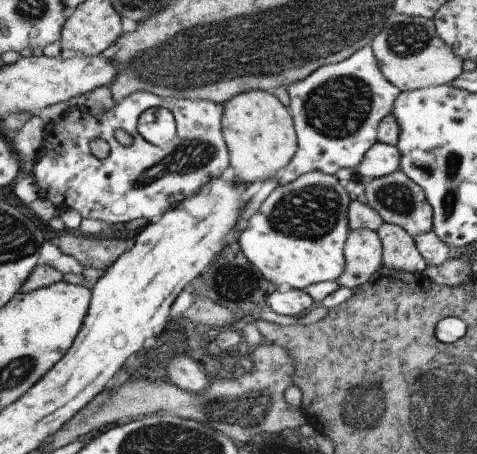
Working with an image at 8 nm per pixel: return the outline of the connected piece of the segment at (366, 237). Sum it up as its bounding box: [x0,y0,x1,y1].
[336,228,381,290]

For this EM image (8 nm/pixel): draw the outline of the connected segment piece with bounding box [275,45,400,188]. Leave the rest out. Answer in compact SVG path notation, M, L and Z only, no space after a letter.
M369 45L359 48L343 61L321 66L307 79L289 86L286 92L290 100L289 110L294 116L294 124L298 132L299 150L295 154L294 161L283 170L283 176L278 179L275 188L287 186L287 184L314 172L333 175L341 168L350 168L353 171L357 169L362 164L363 157L371 150L371 146L375 146L375 142L377 142L379 122L387 114L392 113L393 104L400 94L400 91L381 75L373 49Z

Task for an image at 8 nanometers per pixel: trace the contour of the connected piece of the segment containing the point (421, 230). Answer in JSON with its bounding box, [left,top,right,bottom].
[358,170,432,238]

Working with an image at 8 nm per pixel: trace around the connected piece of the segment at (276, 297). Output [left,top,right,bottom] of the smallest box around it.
[267,289,316,317]

